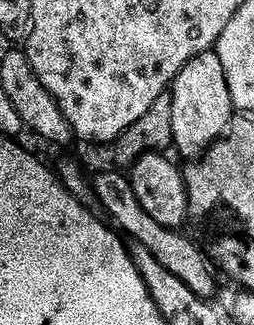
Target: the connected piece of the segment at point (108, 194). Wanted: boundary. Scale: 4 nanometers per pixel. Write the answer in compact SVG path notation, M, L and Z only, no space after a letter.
M119 173L97 174L96 177L93 177L93 197L96 202L99 200L107 208L108 215L106 214L106 216L128 238L131 236L130 240L134 244L146 247L153 255L153 259L157 259L157 263L161 263L161 267L165 267L165 271L170 271L174 277L181 279L181 283L185 283L185 287L189 287L189 291L193 291L193 295L208 299L216 296L216 270L206 252L194 240L191 242L189 238L182 237L184 235L182 232L161 227L161 223L157 223L157 219L151 218L149 211L145 211L145 207L141 207L141 203L137 203L137 195L133 195L130 176L123 174L122 177Z

